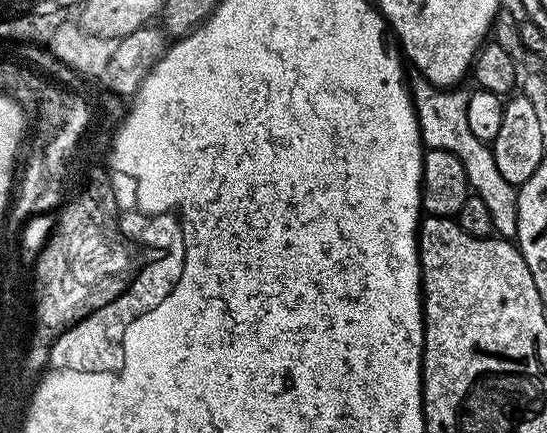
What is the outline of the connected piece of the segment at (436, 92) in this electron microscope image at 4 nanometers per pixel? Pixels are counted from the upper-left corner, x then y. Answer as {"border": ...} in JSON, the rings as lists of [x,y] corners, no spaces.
{"border":[[[421,77],[415,80],[412,83],[412,98],[423,148],[444,149],[459,159],[460,165],[464,165],[471,192],[478,195],[492,213],[495,232],[501,238],[513,240],[518,234],[518,193],[515,184],[504,181],[500,169],[496,169],[496,157],[491,144],[480,141],[472,134],[472,129],[468,129],[466,106],[470,100],[470,91],[434,87]]]}

